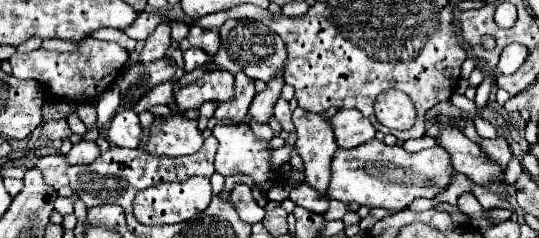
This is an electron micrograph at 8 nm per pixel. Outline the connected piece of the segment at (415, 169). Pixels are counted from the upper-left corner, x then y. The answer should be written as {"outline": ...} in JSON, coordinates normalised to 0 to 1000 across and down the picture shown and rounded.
{"outline":[[[686,588],[664,622],[623,630],[616,672],[616,756],[609,824],[635,849],[664,849],[672,866],[698,866],[716,882],[750,882],[772,832],[809,832],[839,765],[842,706],[824,622],[794,622],[772,647],[742,613],[720,613],[705,588]]]}

